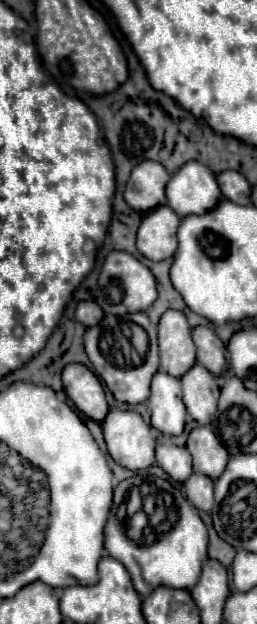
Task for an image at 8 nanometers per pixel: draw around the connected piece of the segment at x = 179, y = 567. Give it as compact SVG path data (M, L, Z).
M182 500L178 502L178 520L176 524L162 534L154 544L150 546L136 546L124 532L124 526L116 518L116 514L110 514L104 530L104 548L112 558L118 562L124 562L126 570L132 576L132 584L136 586L136 592L142 596L148 596L156 586L172 586L172 588L182 588L182 590L192 590L200 578L202 562L208 558L206 548L208 548L208 530L198 516L198 510Z

